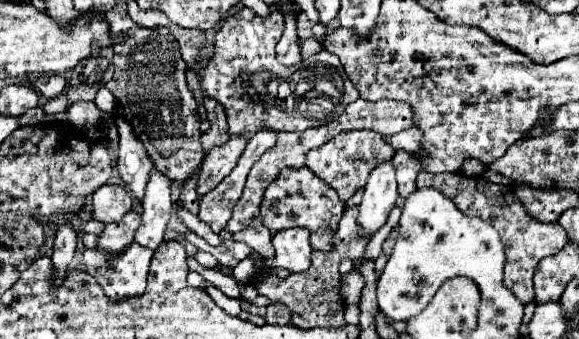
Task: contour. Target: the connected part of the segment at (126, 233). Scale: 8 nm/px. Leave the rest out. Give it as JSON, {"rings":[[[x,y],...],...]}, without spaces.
{"rings":[[[129,211],[119,223],[105,225],[103,233],[99,235],[97,245],[109,255],[109,261],[115,259],[133,243],[133,233],[137,227],[139,227],[139,215],[135,211]]]}

